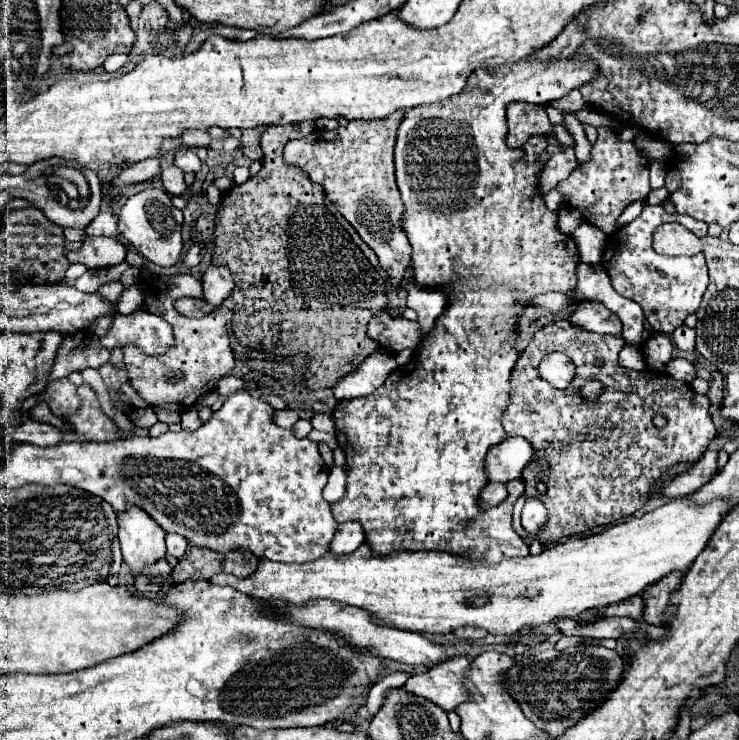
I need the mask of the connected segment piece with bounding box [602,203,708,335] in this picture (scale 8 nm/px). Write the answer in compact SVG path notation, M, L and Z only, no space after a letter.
M646 203L642 213L632 223L628 223L620 231L614 231L608 237L606 251L602 257L602 265L610 275L612 287L622 297L636 301L644 309L644 315L652 325L652 329L666 335L670 335L676 327L680 327L684 319L698 309L702 295L708 287L708 269L706 269L704 253L698 253L692 257L664 257L652 249L652 235L656 227L672 221L684 225L688 231L692 231L700 239L706 237L708 225L704 221L698 221L690 215L668 213L662 205Z

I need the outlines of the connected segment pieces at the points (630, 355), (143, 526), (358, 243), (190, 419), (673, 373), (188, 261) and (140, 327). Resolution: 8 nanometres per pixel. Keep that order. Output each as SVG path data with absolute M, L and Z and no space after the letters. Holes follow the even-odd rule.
M624 345L624 349L620 351L620 363L622 363L622 367L636 369L636 371L642 371L646 367L642 349L640 347L632 347L632 345Z
M130 507L118 515L120 523L120 545L124 563L128 565L132 577L140 577L148 565L154 565L166 555L164 529L154 523L142 509Z
M314 121L268 125L260 137L264 153L262 169L242 185L234 185L222 195L214 237L206 241L214 265L228 265L234 277L234 291L222 307L230 307L232 329L242 345L268 351L278 357L306 353L310 389L332 387L340 377L354 371L368 355L378 351L378 343L368 337L366 327L376 313L388 309L388 273L380 267L378 257L364 245L362 237L348 221L338 221L324 207L324 189L310 181L298 167L284 163L282 151L290 139L300 139L314 131ZM298 205L318 205L318 209L298 209Z
M188 409L182 413L182 429L184 431L196 431L200 427L200 419L198 419L198 411L196 409Z
M672 359L666 365L666 373L678 381L686 381L686 379L694 379L696 377L696 369L690 361L686 359Z
M192 245L188 251L186 251L186 255L184 255L184 259L182 259L182 265L184 267L194 267L196 263L200 263L202 261L202 247L200 245Z
M138 309L130 315L116 315L108 333L100 337L100 343L108 351L132 343L138 345L142 353L158 357L174 347L174 331L164 317Z

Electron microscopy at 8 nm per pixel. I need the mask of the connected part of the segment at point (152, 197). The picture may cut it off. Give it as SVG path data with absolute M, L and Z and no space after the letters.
M152 189L152 191L142 191L124 203L118 215L118 229L120 233L130 241L130 245L144 255L148 261L160 265L160 267L172 267L182 253L182 211L172 205L172 199L166 191L162 189Z

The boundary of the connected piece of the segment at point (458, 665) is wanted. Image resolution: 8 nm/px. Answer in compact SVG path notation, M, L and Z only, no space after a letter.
M466 655L450 657L440 665L428 669L426 673L412 675L406 681L404 689L434 701L444 711L454 711L460 703L464 703L470 697L470 691L464 685L466 671L468 671Z

